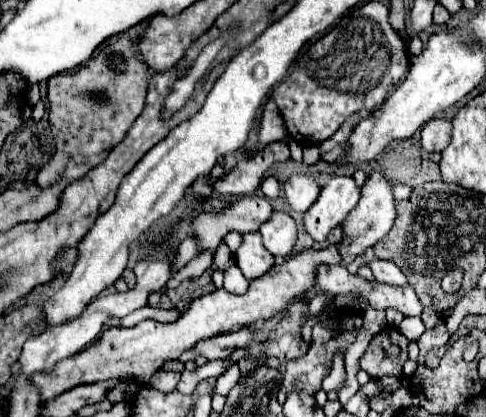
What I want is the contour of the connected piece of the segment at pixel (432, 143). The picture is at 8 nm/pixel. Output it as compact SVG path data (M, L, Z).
M446 118L430 120L422 126L422 146L428 152L442 152L450 144L452 122Z

